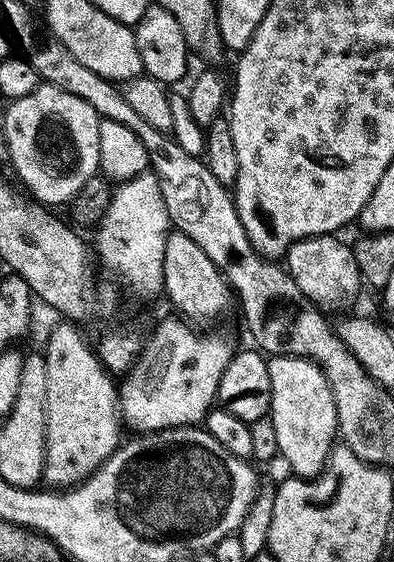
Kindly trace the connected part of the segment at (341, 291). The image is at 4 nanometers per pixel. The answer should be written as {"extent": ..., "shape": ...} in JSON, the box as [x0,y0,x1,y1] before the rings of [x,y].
{"extent":[285,235,365,309],"shape":[[[338,235],[314,236],[312,240],[302,240],[293,245],[285,257],[285,267],[297,286],[307,296],[312,305],[320,309],[339,308],[347,304],[362,288],[365,288],[363,275],[359,272],[355,249],[349,243],[339,240]]]}

